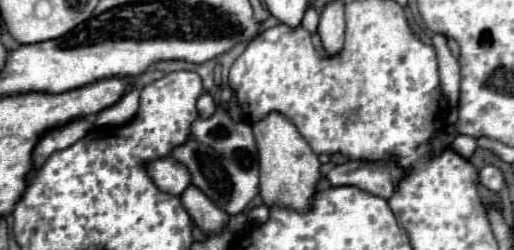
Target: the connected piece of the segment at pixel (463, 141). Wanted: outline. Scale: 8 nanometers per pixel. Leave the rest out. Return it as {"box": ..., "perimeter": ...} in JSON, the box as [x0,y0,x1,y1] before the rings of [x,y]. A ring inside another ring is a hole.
{"box":[453,135,477,159],"perimeter":[[[459,135],[459,137],[455,137],[455,141],[453,141],[453,151],[455,153],[459,153],[461,157],[465,157],[465,159],[469,159],[473,153],[475,153],[475,149],[477,149],[477,141],[473,139],[473,137],[467,137],[467,135]]]}

